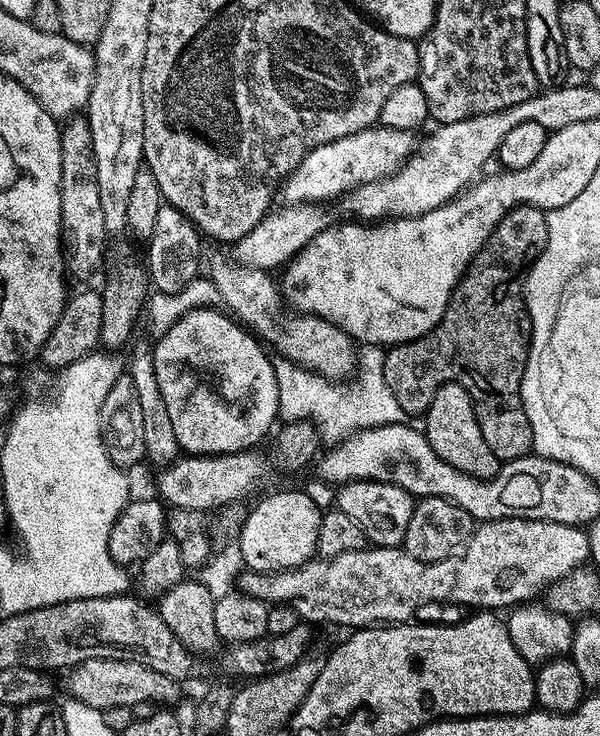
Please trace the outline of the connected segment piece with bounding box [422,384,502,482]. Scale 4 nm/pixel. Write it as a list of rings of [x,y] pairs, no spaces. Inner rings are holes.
[[[444,384],[440,387],[422,417],[422,431],[434,454],[438,454],[438,458],[442,458],[442,462],[454,470],[483,482],[499,474],[502,461],[496,457],[494,450],[490,450],[490,446],[486,446],[486,438],[482,438],[482,426],[478,426],[476,401],[462,386]]]

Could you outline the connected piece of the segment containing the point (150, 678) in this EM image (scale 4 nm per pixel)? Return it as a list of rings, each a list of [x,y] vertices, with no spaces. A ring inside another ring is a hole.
[[[83,660],[71,671],[72,693],[91,708],[106,709],[110,706],[132,708],[138,702],[150,702],[157,706],[176,706],[180,700],[181,685],[172,676],[162,674],[145,664],[133,660]]]

